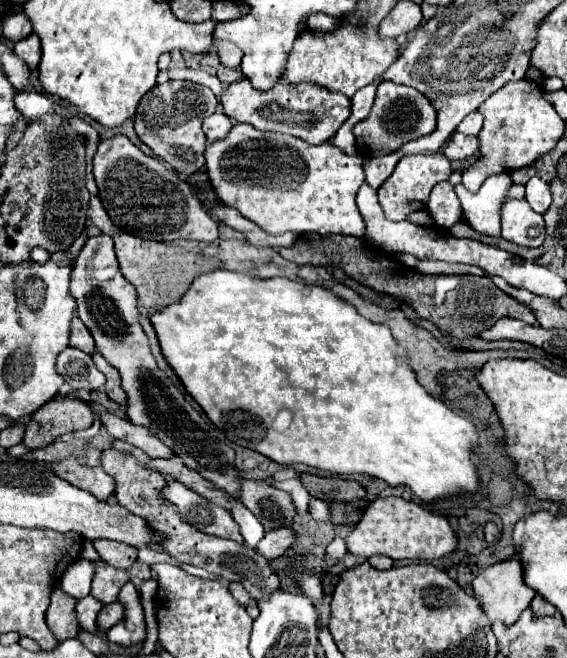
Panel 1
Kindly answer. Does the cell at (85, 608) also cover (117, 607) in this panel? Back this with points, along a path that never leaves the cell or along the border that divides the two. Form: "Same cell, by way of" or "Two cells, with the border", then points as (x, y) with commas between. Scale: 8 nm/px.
Two cells, with the border (100, 632), (97, 625), (97, 619), (100, 610), (102, 610), (103, 608), (103, 605)

